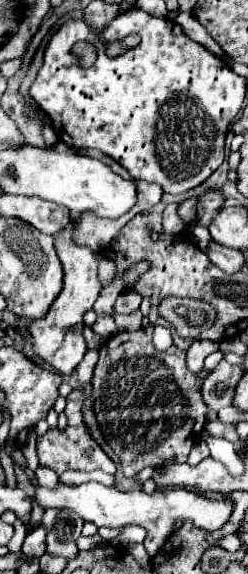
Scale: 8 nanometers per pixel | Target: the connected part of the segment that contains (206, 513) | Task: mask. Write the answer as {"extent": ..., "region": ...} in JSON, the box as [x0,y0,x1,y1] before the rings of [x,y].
{"extent":[36,483,232,555],"region":[[[58,483],[58,487],[54,491],[36,487],[36,503],[42,505],[44,509],[48,509],[48,507],[72,509],[72,511],[80,513],[86,521],[94,521],[98,527],[140,525],[148,531],[144,547],[150,555],[156,555],[158,549],[166,543],[174,521],[190,519],[198,527],[202,527],[206,531],[214,531],[214,529],[220,529],[228,521],[230,511],[232,511],[232,505],[228,501],[210,501],[196,493],[188,493],[184,489],[176,489],[176,491],[168,491],[168,493],[156,491],[154,495],[146,495],[142,489],[122,493],[116,487],[106,487],[100,483],[84,483],[80,487],[68,487],[68,485]]]}

